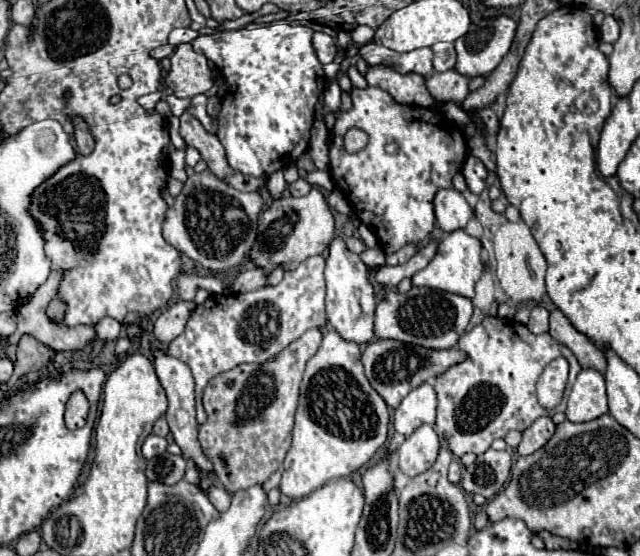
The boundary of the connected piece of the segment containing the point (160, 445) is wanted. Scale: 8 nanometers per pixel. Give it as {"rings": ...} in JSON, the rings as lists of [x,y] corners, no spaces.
{"rings":[[[149,434],[149,436],[145,438],[145,442],[143,442],[141,450],[143,450],[143,456],[149,460],[149,458],[159,456],[159,454],[163,454],[163,452],[167,450],[167,440],[165,440],[165,438],[161,438],[161,436]]]}

